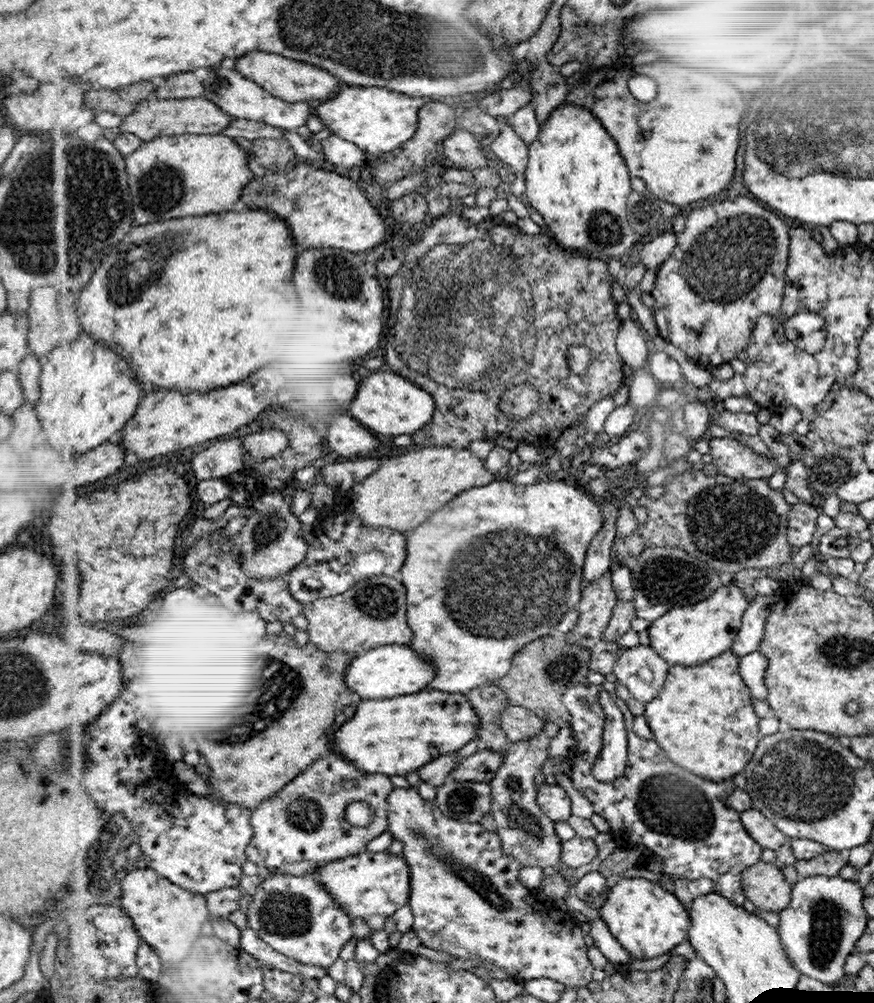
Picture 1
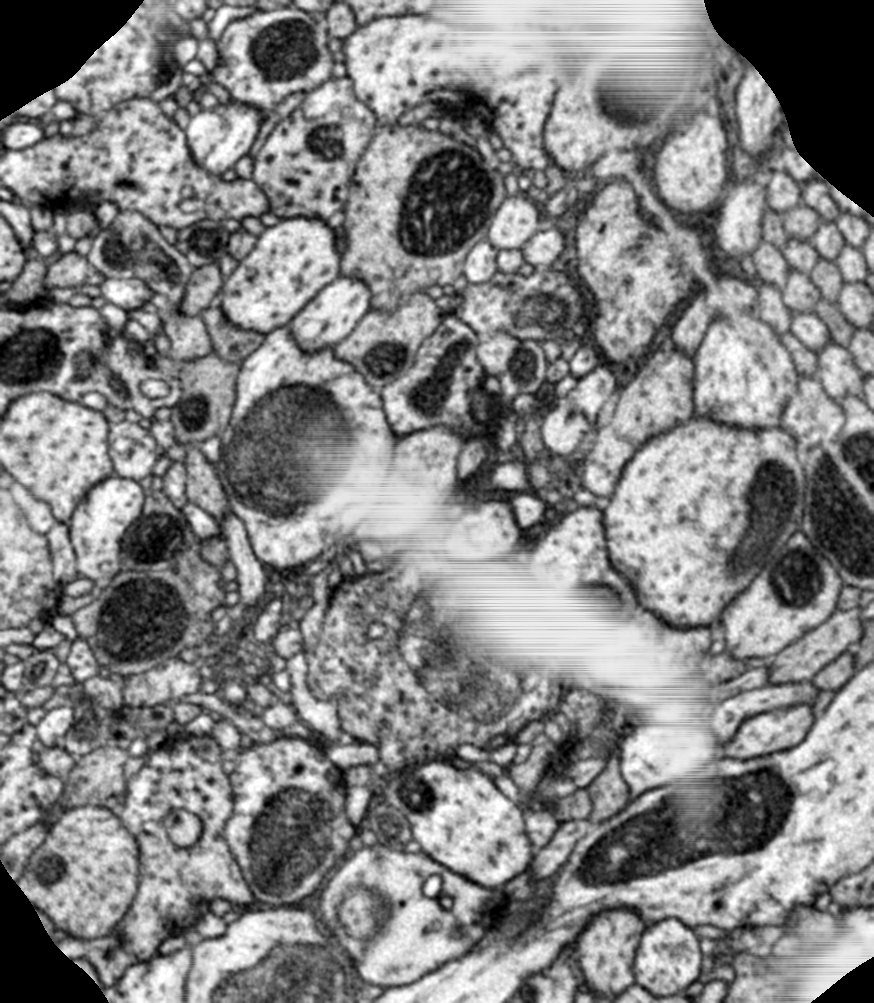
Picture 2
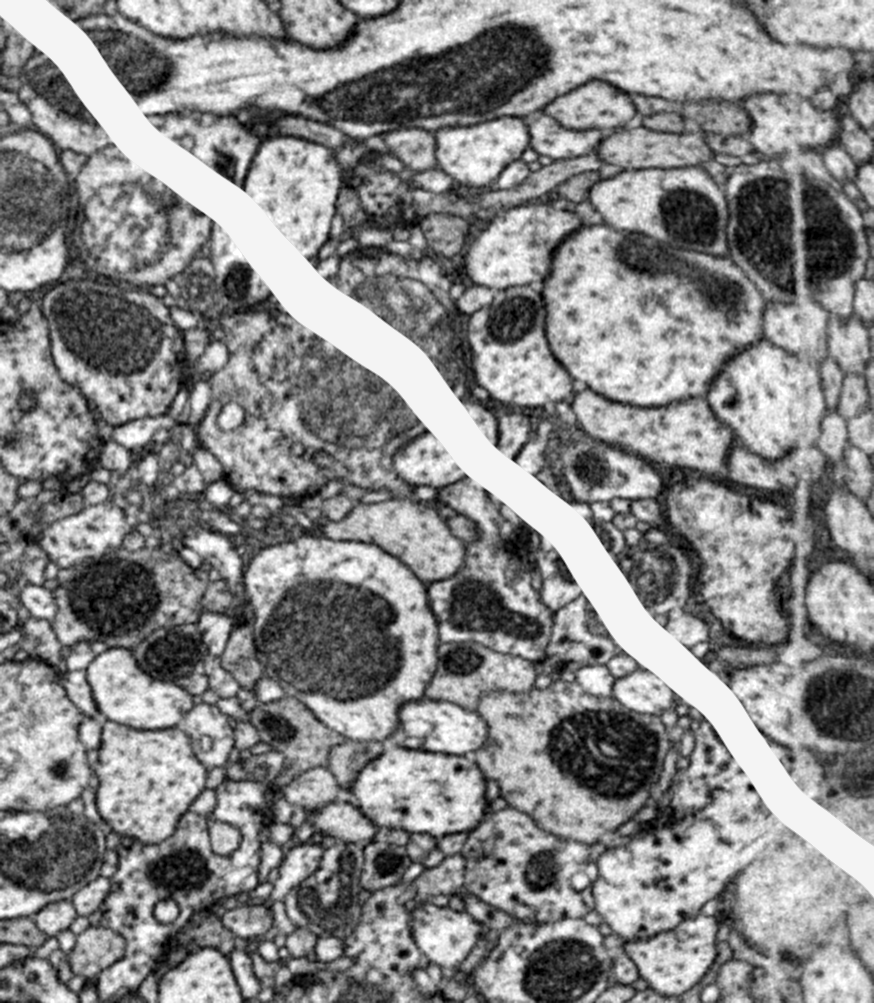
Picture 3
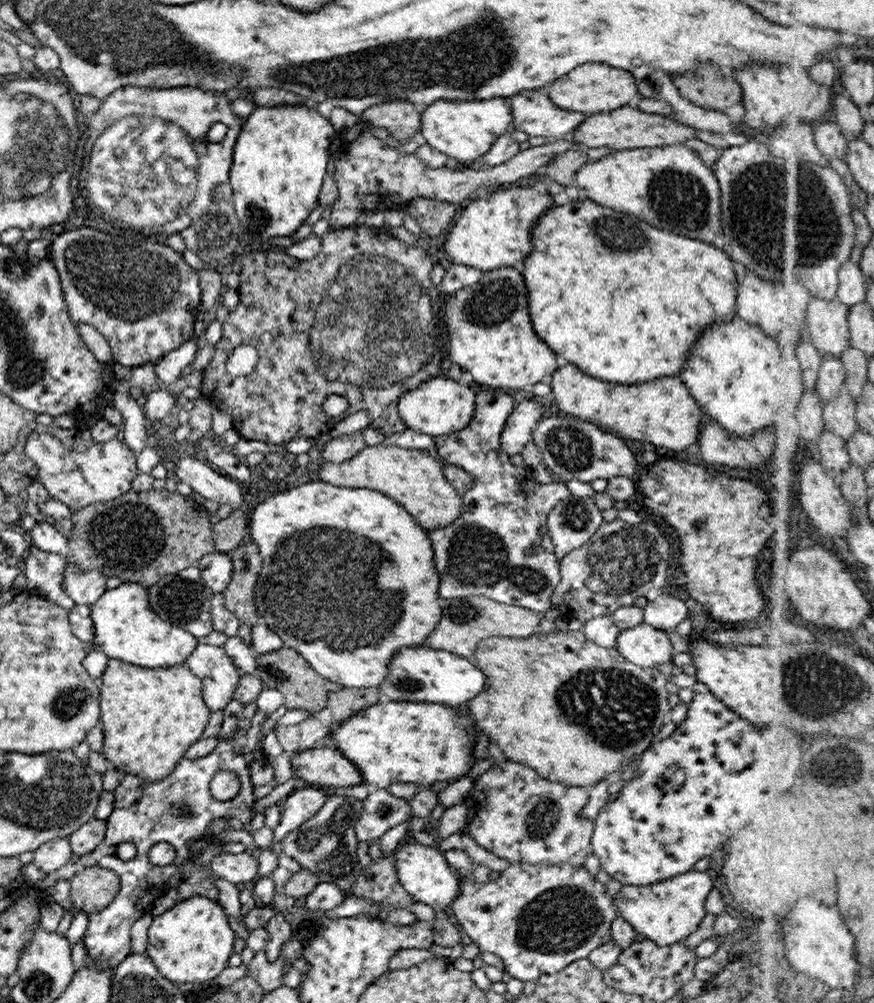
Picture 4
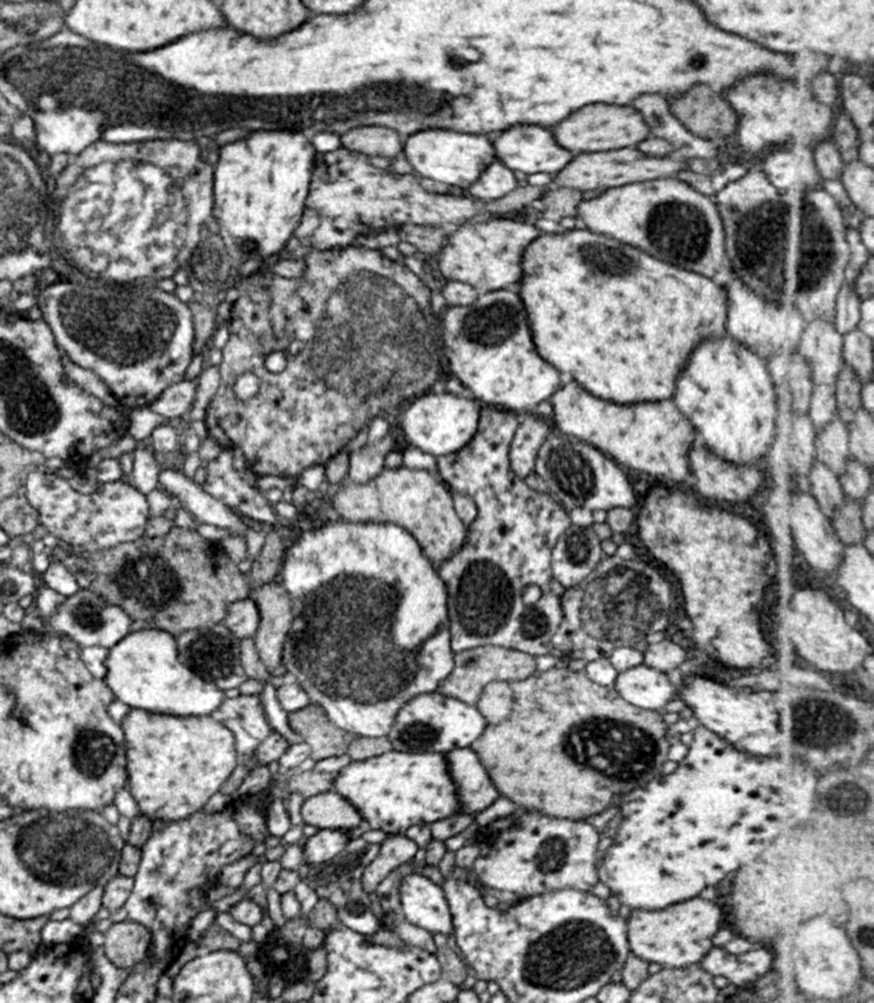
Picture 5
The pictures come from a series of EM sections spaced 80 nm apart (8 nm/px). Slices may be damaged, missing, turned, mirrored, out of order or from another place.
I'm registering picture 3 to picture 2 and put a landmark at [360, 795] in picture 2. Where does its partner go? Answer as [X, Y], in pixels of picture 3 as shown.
[189, 323]

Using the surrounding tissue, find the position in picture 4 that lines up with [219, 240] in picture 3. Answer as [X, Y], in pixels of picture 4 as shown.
[237, 184]

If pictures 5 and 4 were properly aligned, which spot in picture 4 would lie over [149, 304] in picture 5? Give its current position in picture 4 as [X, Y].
[156, 264]

